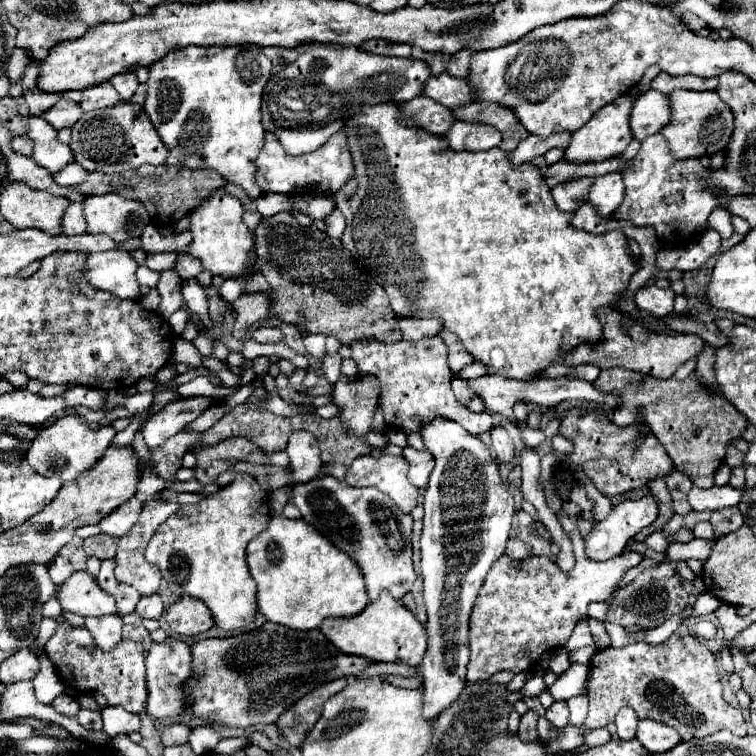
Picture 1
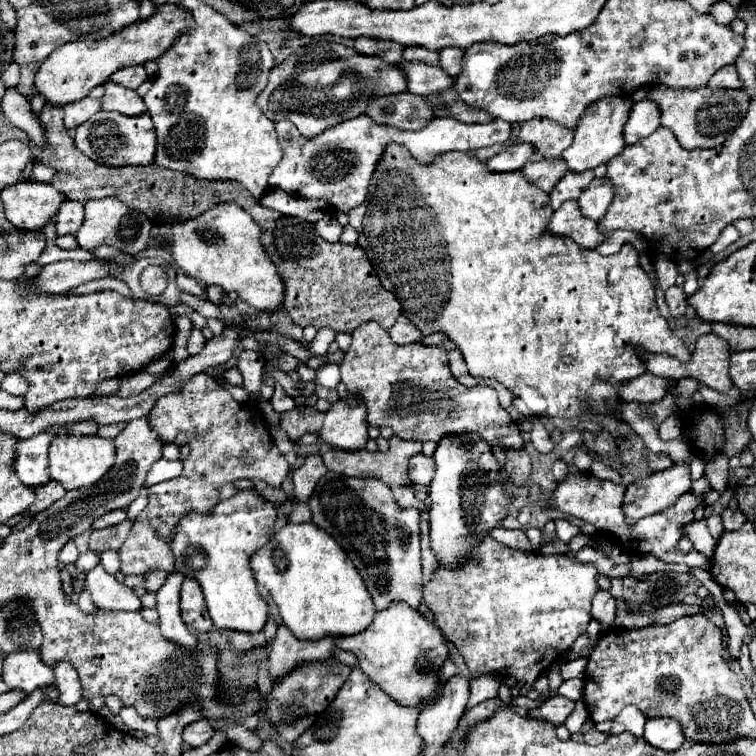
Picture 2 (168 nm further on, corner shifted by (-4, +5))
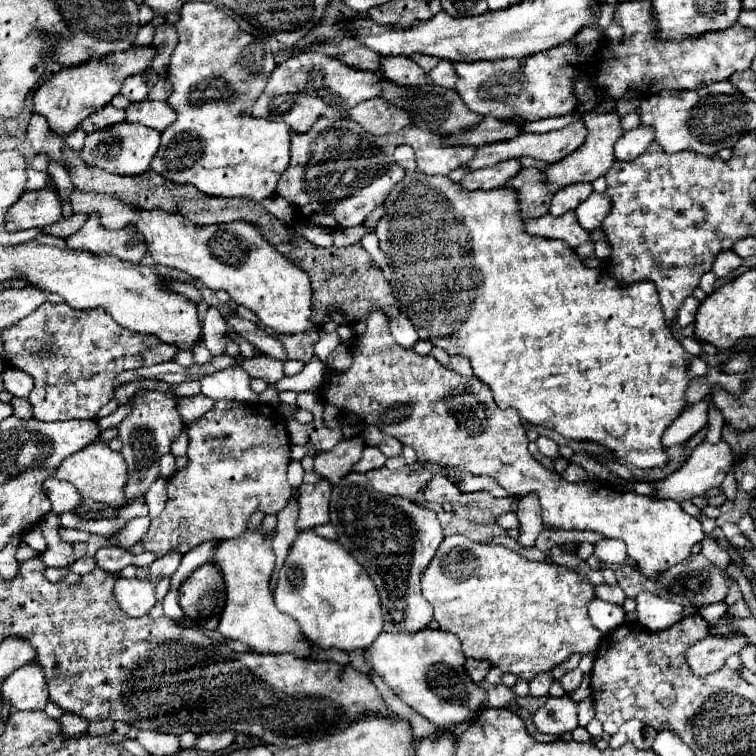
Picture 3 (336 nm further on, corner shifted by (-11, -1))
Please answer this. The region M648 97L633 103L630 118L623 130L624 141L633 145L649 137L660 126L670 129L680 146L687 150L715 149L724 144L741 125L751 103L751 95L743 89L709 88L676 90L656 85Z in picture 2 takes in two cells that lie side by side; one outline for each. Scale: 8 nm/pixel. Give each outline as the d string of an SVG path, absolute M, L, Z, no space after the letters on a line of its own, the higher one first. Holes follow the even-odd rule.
M656 85L649 90L647 98L658 105L660 126L670 129L680 146L687 150L715 149L723 145L741 125L751 103L751 95L744 92L743 89L709 88L706 86L699 89L676 90L664 85Z
M646 98L633 103L630 118L623 130L624 141L627 145L633 145L644 137L649 137L660 127L660 113L658 105Z

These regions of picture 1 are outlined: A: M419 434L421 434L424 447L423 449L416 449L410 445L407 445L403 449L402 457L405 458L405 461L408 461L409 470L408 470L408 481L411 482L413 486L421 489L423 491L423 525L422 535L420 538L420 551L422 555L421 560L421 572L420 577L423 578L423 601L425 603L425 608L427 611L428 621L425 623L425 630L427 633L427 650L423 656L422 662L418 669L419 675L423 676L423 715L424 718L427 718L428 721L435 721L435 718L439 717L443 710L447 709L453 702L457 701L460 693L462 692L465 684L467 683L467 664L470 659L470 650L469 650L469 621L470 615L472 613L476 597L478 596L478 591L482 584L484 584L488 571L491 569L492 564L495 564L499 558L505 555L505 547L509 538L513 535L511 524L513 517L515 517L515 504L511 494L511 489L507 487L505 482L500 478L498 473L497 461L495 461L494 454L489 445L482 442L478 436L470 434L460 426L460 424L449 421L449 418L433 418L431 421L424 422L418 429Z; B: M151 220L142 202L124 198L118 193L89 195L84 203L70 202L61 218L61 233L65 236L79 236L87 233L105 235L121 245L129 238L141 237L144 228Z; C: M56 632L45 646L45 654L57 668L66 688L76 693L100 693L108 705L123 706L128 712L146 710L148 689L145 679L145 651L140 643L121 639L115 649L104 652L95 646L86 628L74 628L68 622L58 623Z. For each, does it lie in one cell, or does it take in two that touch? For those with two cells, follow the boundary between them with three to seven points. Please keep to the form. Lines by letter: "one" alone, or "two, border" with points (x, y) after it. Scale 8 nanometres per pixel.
A: two, border (425, 448), (432, 454), (434, 465), (423, 490)
B: two, border (83, 203), (82, 211), (87, 232)
C: one

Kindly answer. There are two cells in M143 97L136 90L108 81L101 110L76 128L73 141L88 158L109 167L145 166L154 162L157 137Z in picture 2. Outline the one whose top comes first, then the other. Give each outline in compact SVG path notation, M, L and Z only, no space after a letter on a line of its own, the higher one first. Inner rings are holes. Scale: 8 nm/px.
M110 80L105 84L101 110L116 111L129 116L138 116L148 111L143 97L136 90L124 88Z
M100 110L76 128L73 141L88 158L109 167L145 166L154 162L157 137L148 113L138 116Z

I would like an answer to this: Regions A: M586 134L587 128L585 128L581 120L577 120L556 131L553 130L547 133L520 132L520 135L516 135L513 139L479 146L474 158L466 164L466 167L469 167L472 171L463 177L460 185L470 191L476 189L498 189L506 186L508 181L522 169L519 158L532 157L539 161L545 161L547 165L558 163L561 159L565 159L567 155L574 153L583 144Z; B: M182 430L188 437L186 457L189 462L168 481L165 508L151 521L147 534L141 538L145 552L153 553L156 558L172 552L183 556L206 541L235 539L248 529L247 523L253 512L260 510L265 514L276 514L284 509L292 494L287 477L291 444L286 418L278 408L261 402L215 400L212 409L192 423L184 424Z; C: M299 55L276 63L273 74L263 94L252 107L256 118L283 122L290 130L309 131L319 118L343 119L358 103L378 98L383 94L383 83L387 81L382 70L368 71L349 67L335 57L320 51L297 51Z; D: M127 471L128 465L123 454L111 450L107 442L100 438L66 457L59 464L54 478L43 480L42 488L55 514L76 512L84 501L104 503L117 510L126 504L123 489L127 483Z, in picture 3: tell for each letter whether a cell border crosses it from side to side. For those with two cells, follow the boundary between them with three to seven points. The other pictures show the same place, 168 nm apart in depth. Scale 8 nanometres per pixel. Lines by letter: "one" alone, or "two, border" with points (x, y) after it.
A: two, border (518, 158), (502, 160), (491, 166), (472, 170)
B: one
C: one
D: two, border (53, 478), (68, 481), (84, 500)

